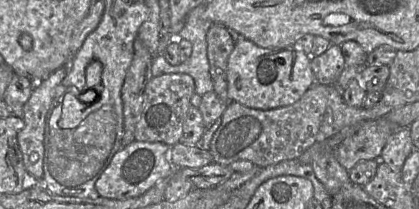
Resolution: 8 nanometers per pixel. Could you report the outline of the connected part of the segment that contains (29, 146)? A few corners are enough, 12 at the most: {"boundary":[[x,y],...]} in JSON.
{"boundary":[[68,65],[36,82],[17,140],[29,187],[43,179],[46,119]]}

